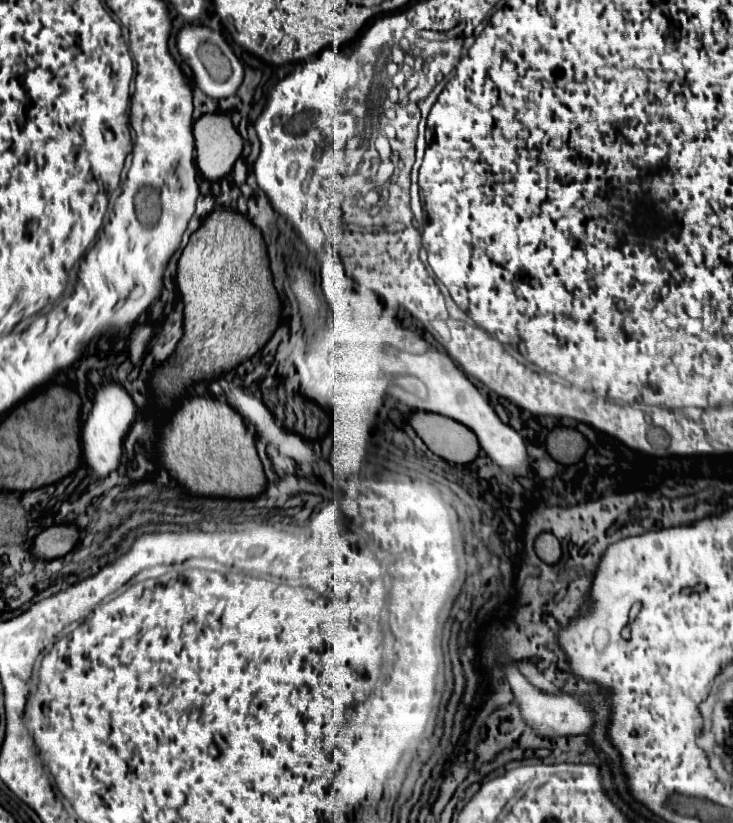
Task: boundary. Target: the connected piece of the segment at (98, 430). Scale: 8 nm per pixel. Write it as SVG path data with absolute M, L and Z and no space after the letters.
M110 380L110 382L104 382L100 390L96 390L94 400L92 400L92 410L82 428L84 458L96 476L108 476L112 470L118 468L124 434L132 426L134 416L136 416L136 404L132 396L126 392L126 388L120 386L120 382Z

